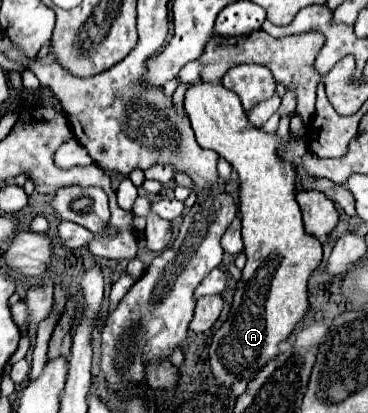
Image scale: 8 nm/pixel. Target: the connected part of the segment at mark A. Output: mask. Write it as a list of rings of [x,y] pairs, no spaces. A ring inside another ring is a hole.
[[[193,82],[191,88],[185,92],[185,112],[189,116],[191,128],[201,148],[215,150],[223,156],[239,174],[241,182],[241,202],[239,214],[243,220],[243,252],[247,254],[247,264],[243,268],[241,280],[237,282],[229,318],[221,324],[221,328],[213,334],[209,346],[209,364],[213,378],[219,386],[231,388],[239,378],[253,380],[259,368],[263,368],[269,360],[279,356],[279,344],[285,342],[293,328],[307,316],[309,310],[309,296],[307,296],[307,282],[309,276],[321,264],[321,242],[313,236],[305,236],[301,210],[295,202],[295,168],[289,162],[279,160],[277,150],[281,146],[281,138],[277,134],[265,134],[261,128],[249,124],[247,114],[241,106],[241,100],[235,92],[227,90],[223,84],[207,84],[207,82]]]

